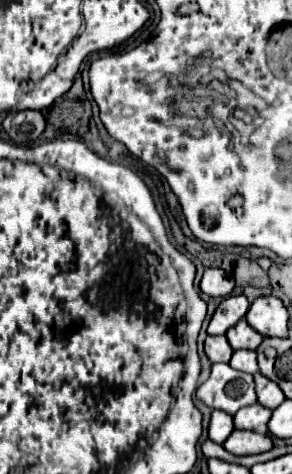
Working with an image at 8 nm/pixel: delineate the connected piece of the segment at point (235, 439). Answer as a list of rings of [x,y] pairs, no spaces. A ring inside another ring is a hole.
[[[234,430],[222,446],[228,452],[238,454],[238,456],[242,456],[242,454],[262,454],[262,452],[268,452],[272,448],[272,440],[266,434]]]

